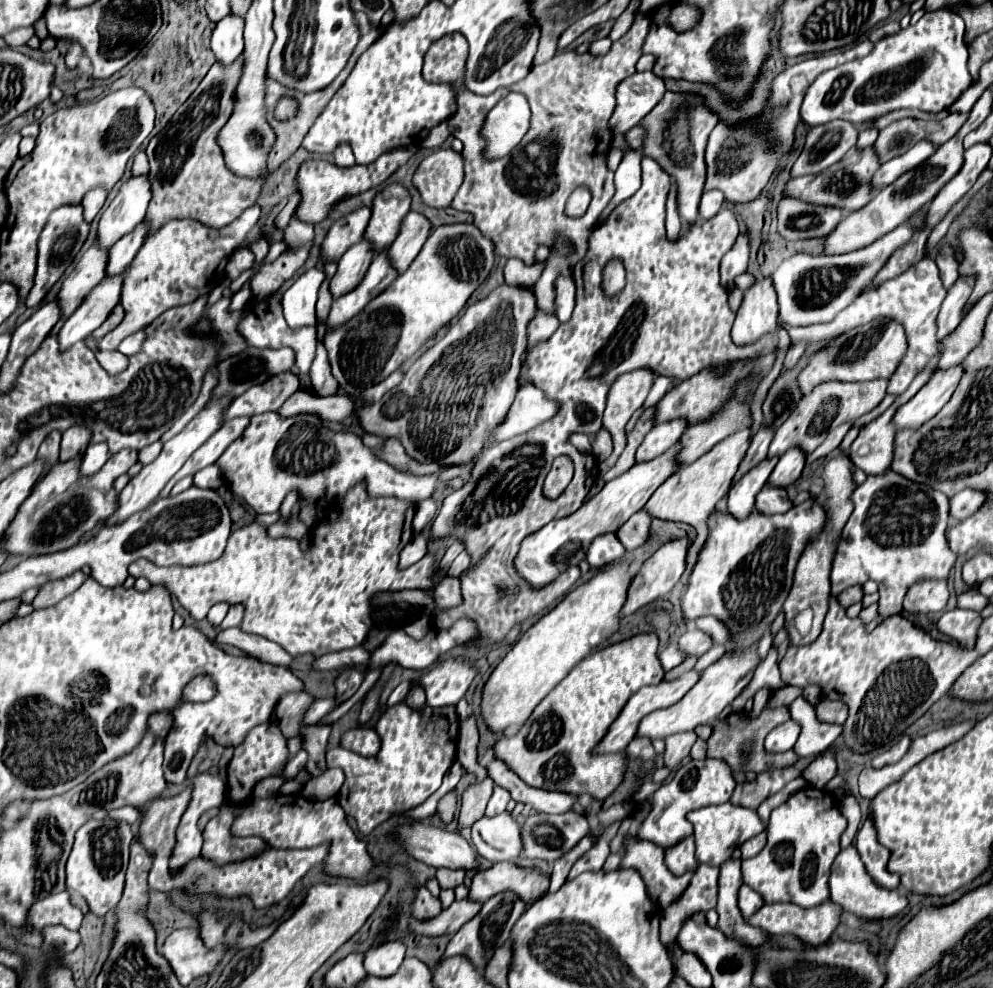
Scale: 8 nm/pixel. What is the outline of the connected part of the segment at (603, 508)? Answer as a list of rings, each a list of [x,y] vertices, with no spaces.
[[[676,443],[664,455],[660,455],[652,461],[646,461],[646,463],[636,463],[624,475],[608,481],[604,485],[604,489],[590,501],[582,503],[582,507],[578,511],[574,511],[566,517],[554,519],[548,525],[544,525],[542,529],[524,537],[524,541],[520,543],[520,551],[516,553],[516,557],[512,561],[514,571],[530,587],[544,587],[544,585],[552,583],[554,579],[558,579],[570,567],[578,565],[586,557],[590,543],[598,535],[614,533],[636,511],[640,511],[644,507],[644,503],[650,499],[650,495],[660,487],[660,483],[664,483],[678,469],[678,463],[676,463],[678,449],[680,449],[680,445]]]

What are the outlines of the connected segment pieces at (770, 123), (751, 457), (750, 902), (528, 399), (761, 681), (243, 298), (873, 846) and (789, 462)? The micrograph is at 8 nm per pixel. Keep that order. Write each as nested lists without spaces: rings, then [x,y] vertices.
[[[862,41],[854,47],[846,47],[840,51],[816,55],[810,59],[804,59],[788,69],[784,69],[780,75],[772,79],[770,85],[770,97],[768,107],[752,121],[728,125],[726,121],[720,121],[714,131],[710,133],[708,147],[706,147],[706,185],[704,189],[720,189],[728,203],[748,203],[760,195],[768,179],[772,177],[778,161],[790,153],[790,147],[794,145],[794,131],[800,123],[800,105],[804,99],[806,89],[812,85],[812,81],[832,67],[838,67],[842,63],[866,57],[874,49],[872,41]]]
[[[762,427],[762,429],[752,437],[750,447],[748,447],[748,451],[746,451],[746,455],[744,455],[744,459],[742,459],[742,463],[740,463],[738,471],[736,471],[736,475],[734,475],[732,485],[734,485],[736,481],[740,481],[740,477],[746,475],[752,467],[756,467],[758,463],[762,463],[762,461],[766,459],[766,453],[768,453],[768,445],[770,445],[770,441],[772,441],[772,435],[774,435],[774,431],[772,431],[770,427]]]
[[[742,885],[740,887],[740,891],[738,891],[738,907],[740,907],[740,911],[742,911],[744,917],[746,915],[752,915],[762,905],[764,905],[762,897],[758,893],[754,893],[752,887],[748,887],[748,885]]]
[[[524,379],[520,383],[518,395],[510,407],[510,417],[506,417],[502,427],[496,429],[496,433],[494,433],[494,435],[498,435],[496,441],[504,441],[510,437],[516,437],[520,433],[526,433],[526,431],[534,429],[536,425],[544,423],[546,419],[550,419],[556,411],[558,411],[558,403],[548,401],[544,397],[544,393],[532,381]]]
[[[774,647],[770,649],[768,657],[756,667],[754,679],[748,683],[748,687],[742,691],[742,695],[738,695],[738,697],[734,699],[732,711],[744,709],[744,703],[746,703],[750,697],[754,697],[754,693],[756,693],[760,687],[764,687],[764,685],[768,685],[770,689],[776,689],[776,687],[782,685],[782,683],[780,683],[780,671],[778,671],[778,665],[776,665],[776,649],[774,649]]]
[[[246,281],[246,283],[242,285],[242,289],[240,289],[238,293],[234,293],[234,297],[232,297],[232,311],[244,309],[246,303],[248,303],[250,299],[252,299],[252,293],[250,293],[250,281]]]
[[[870,815],[864,821],[862,829],[858,831],[856,849],[860,853],[860,859],[862,859],[868,875],[876,881],[876,885],[880,885],[884,889],[900,887],[900,877],[896,873],[888,873],[888,869],[886,869],[890,851],[886,847],[882,847],[882,843],[878,841],[874,819],[870,819]]]
[[[786,451],[786,455],[780,457],[778,465],[770,473],[768,485],[770,487],[788,487],[788,485],[792,485],[802,473],[804,459],[806,457],[800,451]]]

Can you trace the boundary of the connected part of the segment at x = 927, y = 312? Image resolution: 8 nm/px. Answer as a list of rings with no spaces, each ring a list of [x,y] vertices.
[[[924,257],[918,263],[914,263],[914,267],[906,269],[902,275],[898,275],[894,279],[888,279],[882,285],[862,293],[834,321],[820,323],[820,325],[810,325],[810,327],[800,327],[800,329],[786,325],[786,329],[790,331],[792,341],[804,340],[808,341],[808,343],[820,343],[824,339],[832,339],[832,337],[840,335],[842,331],[850,331],[854,327],[866,325],[868,321],[878,319],[878,317],[886,317],[886,319],[894,319],[894,321],[902,323],[904,329],[906,329],[906,335],[908,335],[908,353],[900,361],[898,369],[890,377],[890,385],[888,385],[888,393],[900,395],[914,381],[918,371],[922,371],[926,367],[926,363],[930,359],[934,359],[934,355],[936,355],[936,349],[938,349],[936,319],[938,319],[940,305],[944,301],[944,295],[946,295],[946,291],[942,287],[942,279],[938,275],[938,267],[934,267],[934,259],[932,257]]]

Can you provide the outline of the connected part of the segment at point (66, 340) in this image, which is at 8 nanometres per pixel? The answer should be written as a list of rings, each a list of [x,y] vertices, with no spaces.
[[[122,275],[120,277],[104,277],[94,291],[82,301],[82,305],[74,311],[72,317],[68,317],[58,333],[60,351],[66,351],[78,341],[84,341],[90,337],[90,333],[102,325],[106,315],[116,307],[120,301],[120,287],[122,287]]]

